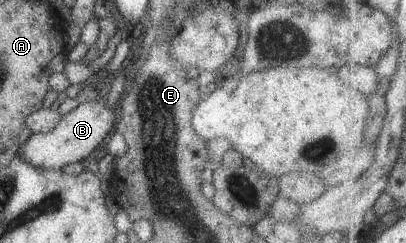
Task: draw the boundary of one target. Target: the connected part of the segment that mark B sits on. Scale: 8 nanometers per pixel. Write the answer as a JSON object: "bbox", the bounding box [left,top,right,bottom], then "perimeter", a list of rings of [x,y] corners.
{"bbox":[16,96,117,170],"perimeter":[[[102,96],[99,101],[78,104],[74,110],[61,115],[60,121],[53,130],[44,134],[30,134],[21,143],[16,155],[35,168],[53,170],[60,170],[65,164],[87,158],[97,146],[99,147],[105,142],[117,120],[117,109],[106,108],[104,102],[105,97]]]}

